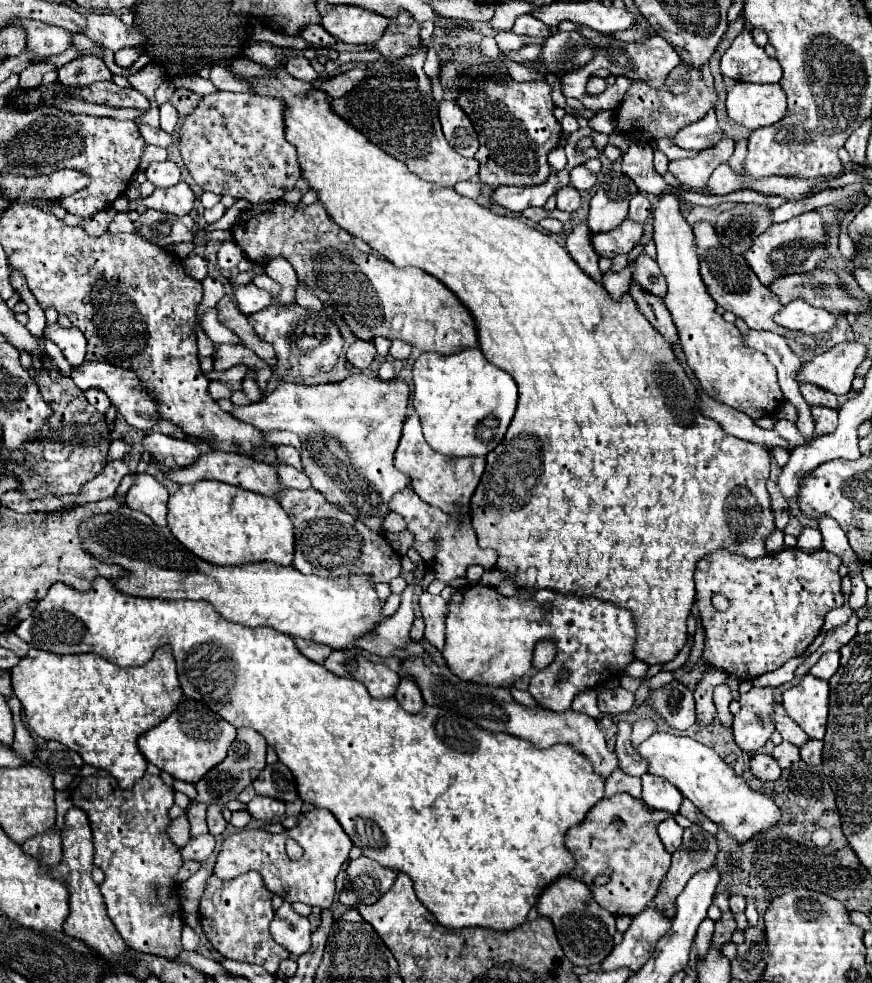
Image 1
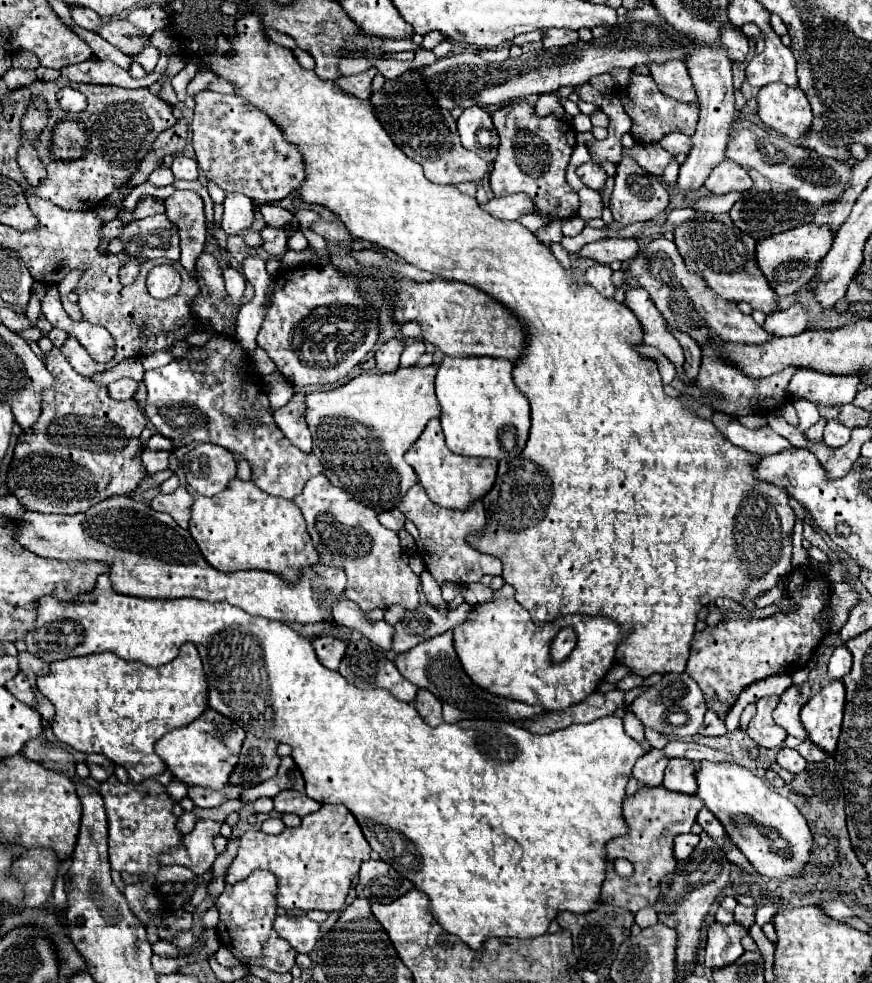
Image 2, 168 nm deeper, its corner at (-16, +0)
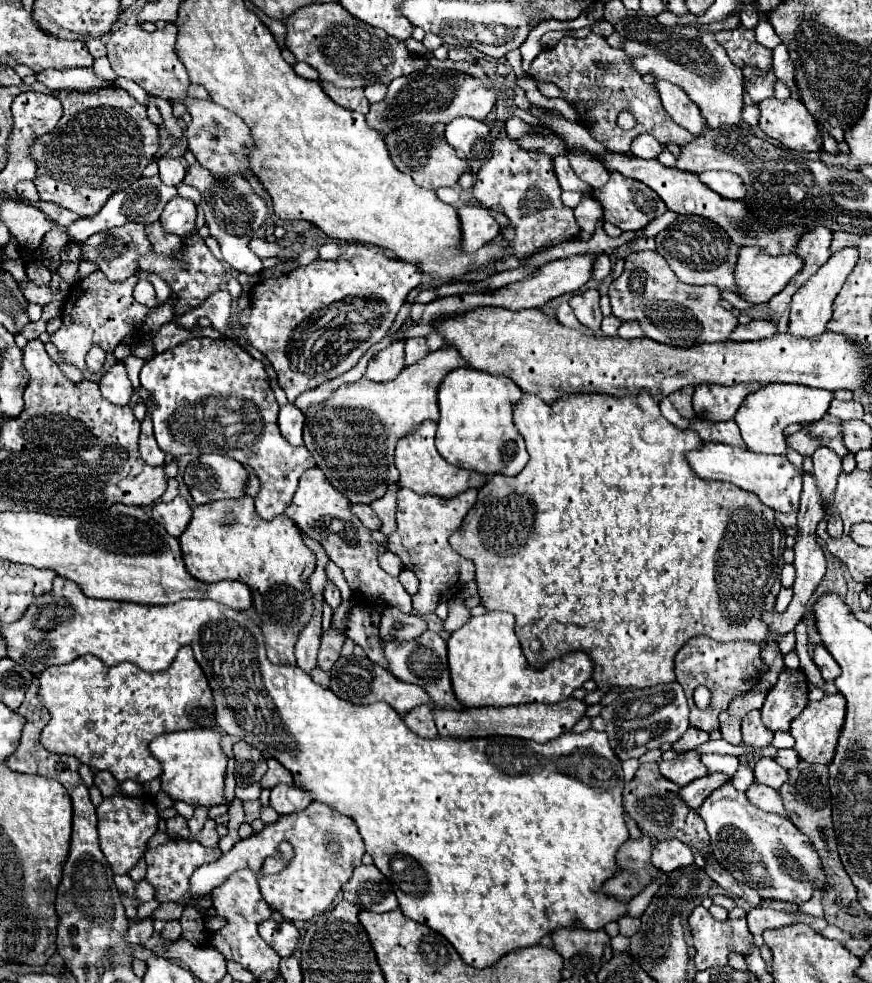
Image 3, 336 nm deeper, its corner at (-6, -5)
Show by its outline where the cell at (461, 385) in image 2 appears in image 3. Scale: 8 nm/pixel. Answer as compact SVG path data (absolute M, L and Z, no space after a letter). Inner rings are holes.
M458 368L452 370L438 390L440 420L436 432L438 452L454 466L470 468L480 474L516 476L528 462L524 438L512 422L514 404L522 390L506 376Z

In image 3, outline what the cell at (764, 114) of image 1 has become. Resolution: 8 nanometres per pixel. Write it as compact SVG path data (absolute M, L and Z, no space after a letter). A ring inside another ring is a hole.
M768 98L760 104L760 112L760 130L778 140L782 146L796 152L822 150L822 134L818 130L818 122L798 98L788 98L786 102Z

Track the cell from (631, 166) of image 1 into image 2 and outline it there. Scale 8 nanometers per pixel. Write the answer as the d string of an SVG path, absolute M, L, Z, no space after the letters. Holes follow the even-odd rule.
M676 159L668 165L668 167L664 167L664 171L662 171L662 175L660 175L660 181L662 183L666 183L666 185L674 185L676 183L676 177L678 177L678 169L680 169L680 165L676 163Z

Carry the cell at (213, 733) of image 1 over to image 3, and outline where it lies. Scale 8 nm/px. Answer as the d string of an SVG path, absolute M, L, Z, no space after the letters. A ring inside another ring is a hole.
M184 730L170 732L150 742L152 756L162 764L162 790L172 800L182 800L192 806L216 806L224 800L224 778L228 758L220 748L222 734L216 730Z

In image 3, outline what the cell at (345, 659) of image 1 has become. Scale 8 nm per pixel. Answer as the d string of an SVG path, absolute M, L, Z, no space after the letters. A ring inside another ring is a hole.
M348 656L348 658L338 658L334 668L332 668L332 686L330 690L352 704L374 704L374 702L386 702L390 704L400 716L404 716L406 712L410 712L410 708L418 706L418 704L428 704L430 696L426 694L426 690L422 690L420 686L414 684L406 684L400 682L398 678L394 678L388 670L380 668L378 664L370 662L366 656Z

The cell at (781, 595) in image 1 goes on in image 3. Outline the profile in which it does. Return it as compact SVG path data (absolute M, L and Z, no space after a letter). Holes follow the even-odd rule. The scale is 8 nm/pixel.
M692 638L678 654L676 654L676 680L684 688L688 706L690 706L690 726L712 732L718 730L718 714L728 708L730 700L738 694L744 694L752 688L754 678L758 676L762 668L760 652L764 644L752 644L752 642L726 642L720 644L712 638ZM698 686L706 686L712 694L710 706L706 710L696 708L692 694Z

